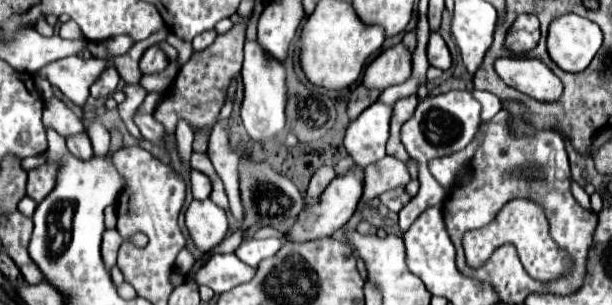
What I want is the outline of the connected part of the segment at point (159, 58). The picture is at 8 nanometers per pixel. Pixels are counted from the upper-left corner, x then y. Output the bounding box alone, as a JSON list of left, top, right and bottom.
[139,46,169,74]

